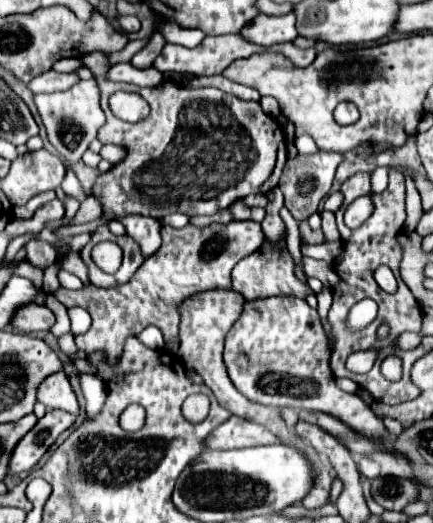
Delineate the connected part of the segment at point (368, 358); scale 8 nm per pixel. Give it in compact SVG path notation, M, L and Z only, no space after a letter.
M360 350L348 356L346 367L354 372L364 374L371 370L377 359L375 350Z

